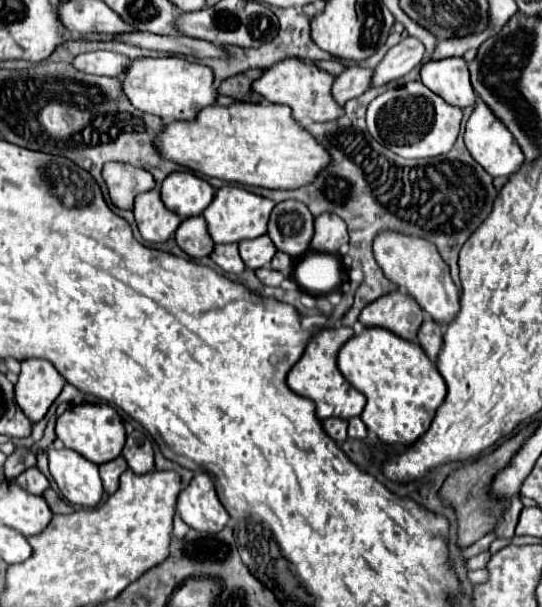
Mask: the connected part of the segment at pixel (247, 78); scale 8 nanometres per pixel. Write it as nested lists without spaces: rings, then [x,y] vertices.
[[[249,69],[245,73],[239,73],[231,79],[225,79],[221,81],[219,85],[219,93],[221,95],[229,95],[229,97],[235,97],[239,101],[251,101],[251,103],[265,103],[265,99],[255,93],[251,89],[251,83],[255,79],[259,79],[259,75],[263,75],[263,69]]]

